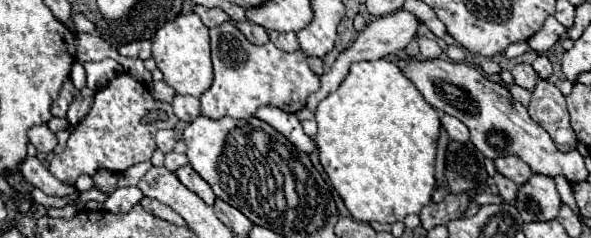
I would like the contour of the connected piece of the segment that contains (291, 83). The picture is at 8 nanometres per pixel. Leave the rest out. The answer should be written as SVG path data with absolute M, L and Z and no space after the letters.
M231 21L209 29L209 33L215 79L213 85L199 97L201 113L205 117L221 119L229 115L235 119L249 119L261 105L275 105L287 113L297 113L305 107L307 95L321 87L319 75L309 69L303 51L285 53L271 41L261 47L251 45Z

